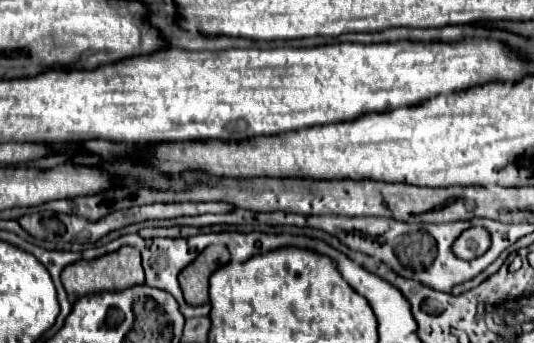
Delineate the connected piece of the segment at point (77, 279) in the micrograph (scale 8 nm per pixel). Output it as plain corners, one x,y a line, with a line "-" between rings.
121,247
119,251
103,255
93,261
73,263
73,265
65,267
65,271
61,273
61,283
63,283
71,303
75,303
79,297
85,297
85,295
95,295
95,293
103,293
103,291
123,291
133,285
143,285
145,279
143,279
141,255
133,247

